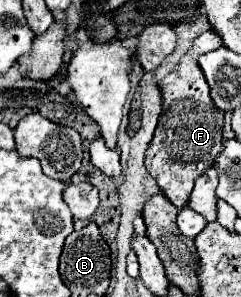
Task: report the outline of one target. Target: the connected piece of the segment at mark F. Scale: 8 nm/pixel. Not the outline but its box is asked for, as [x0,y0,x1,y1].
[145,30,223,208]

